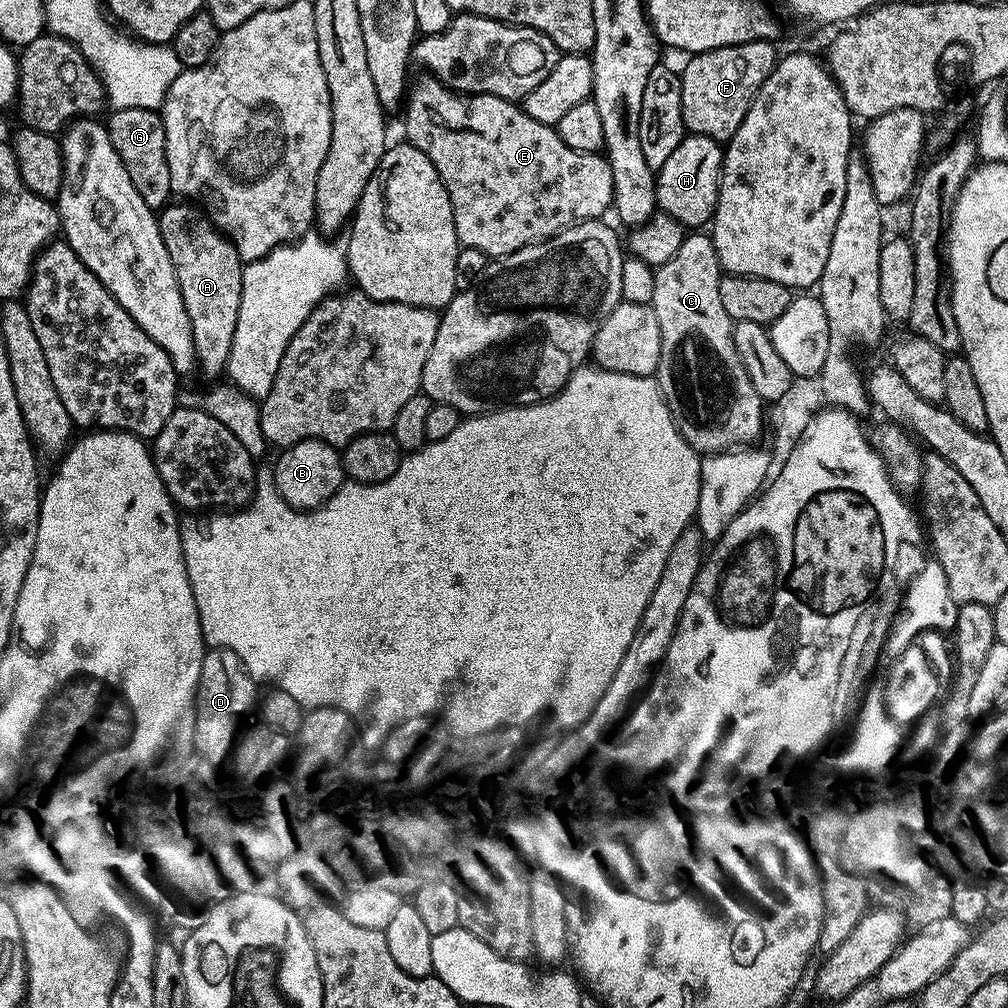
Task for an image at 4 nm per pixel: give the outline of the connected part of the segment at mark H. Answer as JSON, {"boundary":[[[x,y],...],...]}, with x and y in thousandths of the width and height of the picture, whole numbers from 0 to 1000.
{"boundary":[[[680,134],[678,141],[661,157],[661,162],[651,172],[651,204],[665,212],[683,228],[694,228],[710,211],[714,170],[718,164],[718,147],[715,140],[699,135]]]}

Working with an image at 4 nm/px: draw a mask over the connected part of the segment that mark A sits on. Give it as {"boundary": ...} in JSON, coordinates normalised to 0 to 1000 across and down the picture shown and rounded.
{"boundary":[[[168,201],[158,211],[157,217],[161,240],[165,240],[181,288],[185,312],[188,312],[197,368],[206,373],[214,373],[217,369],[219,372],[226,364],[228,347],[232,343],[232,323],[236,323],[240,296],[242,267],[236,248],[193,201]]]}

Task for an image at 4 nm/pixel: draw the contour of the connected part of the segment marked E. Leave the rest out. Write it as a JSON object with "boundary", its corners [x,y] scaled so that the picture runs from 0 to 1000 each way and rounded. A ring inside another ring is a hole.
{"boundary":[[[421,73],[421,76],[412,83],[413,80],[404,92],[403,110],[400,112],[400,115],[402,114],[401,127],[405,130],[403,139],[404,142],[409,143],[415,149],[419,149],[419,153],[423,153],[427,157],[427,161],[431,161],[431,169],[435,169],[435,173],[442,185],[442,192],[446,196],[446,204],[450,212],[448,228],[450,237],[456,241],[457,246],[478,248],[478,252],[482,252],[486,256],[505,254],[510,252],[510,248],[518,248],[518,244],[523,242],[532,242],[536,238],[548,237],[549,234],[563,226],[564,222],[574,222],[577,218],[590,218],[598,215],[600,213],[598,210],[607,206],[609,177],[602,158],[598,154],[590,151],[565,149],[565,145],[562,145],[562,141],[558,141],[558,137],[552,132],[549,124],[539,123],[533,121],[531,117],[526,117],[526,113],[522,113],[515,102],[499,99],[486,93],[470,95],[459,91],[449,91],[448,88],[443,87],[438,79],[433,78],[428,73]]]}

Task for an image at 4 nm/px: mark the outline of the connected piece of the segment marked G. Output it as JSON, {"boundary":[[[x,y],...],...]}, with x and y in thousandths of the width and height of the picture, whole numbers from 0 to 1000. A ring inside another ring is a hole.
{"boundary":[[[117,107],[110,114],[105,119],[109,141],[113,149],[117,149],[117,157],[121,157],[121,165],[125,165],[125,173],[129,173],[133,188],[137,188],[145,204],[152,208],[162,207],[172,197],[173,191],[169,185],[169,165],[165,165],[165,129],[158,110],[149,107]]]}

